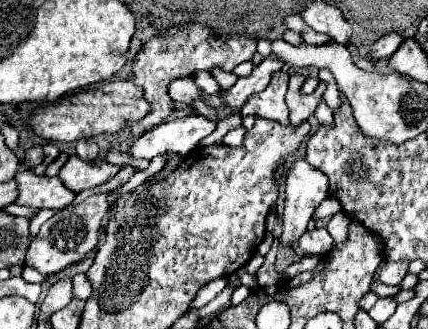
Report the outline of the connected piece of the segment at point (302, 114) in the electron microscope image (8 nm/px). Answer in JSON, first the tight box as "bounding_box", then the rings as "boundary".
{"bounding_box":[287,72,327,126],"boundary":[[[297,72],[291,74],[289,92],[287,92],[287,106],[291,108],[291,124],[293,126],[297,126],[299,122],[307,120],[315,112],[315,108],[319,106],[319,102],[323,100],[323,94],[327,90],[327,84],[319,82],[319,86],[315,88],[315,92],[309,94],[309,96],[305,96],[305,94],[299,92],[299,88],[301,88],[303,82],[305,82],[305,76],[301,76]]]}

